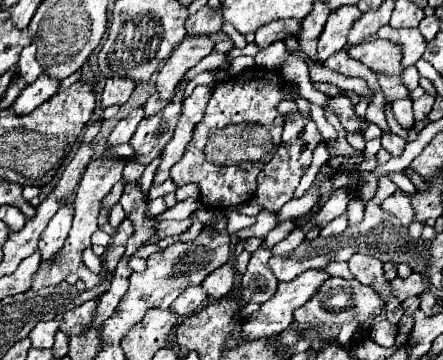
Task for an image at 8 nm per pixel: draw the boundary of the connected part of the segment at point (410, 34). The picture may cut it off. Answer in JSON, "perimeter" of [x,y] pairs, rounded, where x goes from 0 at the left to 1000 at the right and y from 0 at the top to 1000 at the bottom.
{"perimeter":[[[869,69],[856,81],[851,97],[860,108],[878,108],[892,125],[905,125],[910,142],[919,142],[910,153],[910,186],[937,181],[950,164],[959,125],[964,125],[964,114],[959,114],[955,92],[946,92],[946,81],[887,81],[887,75]]]}

